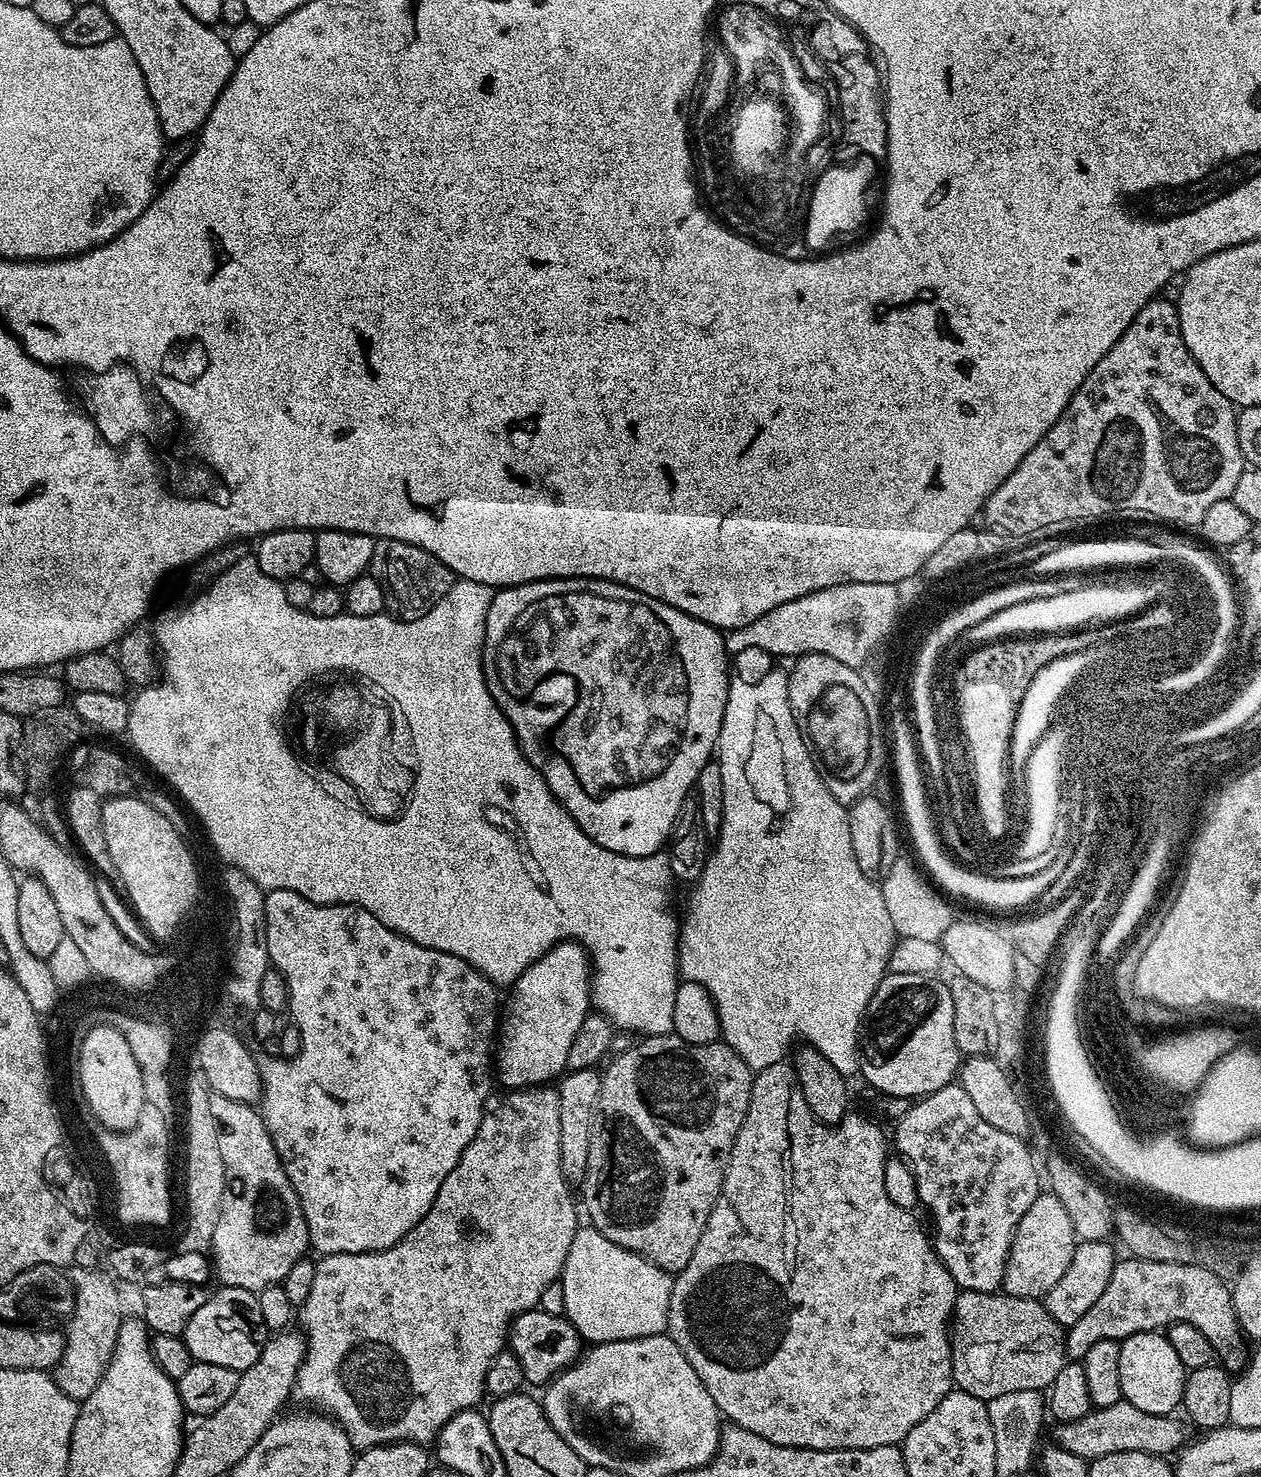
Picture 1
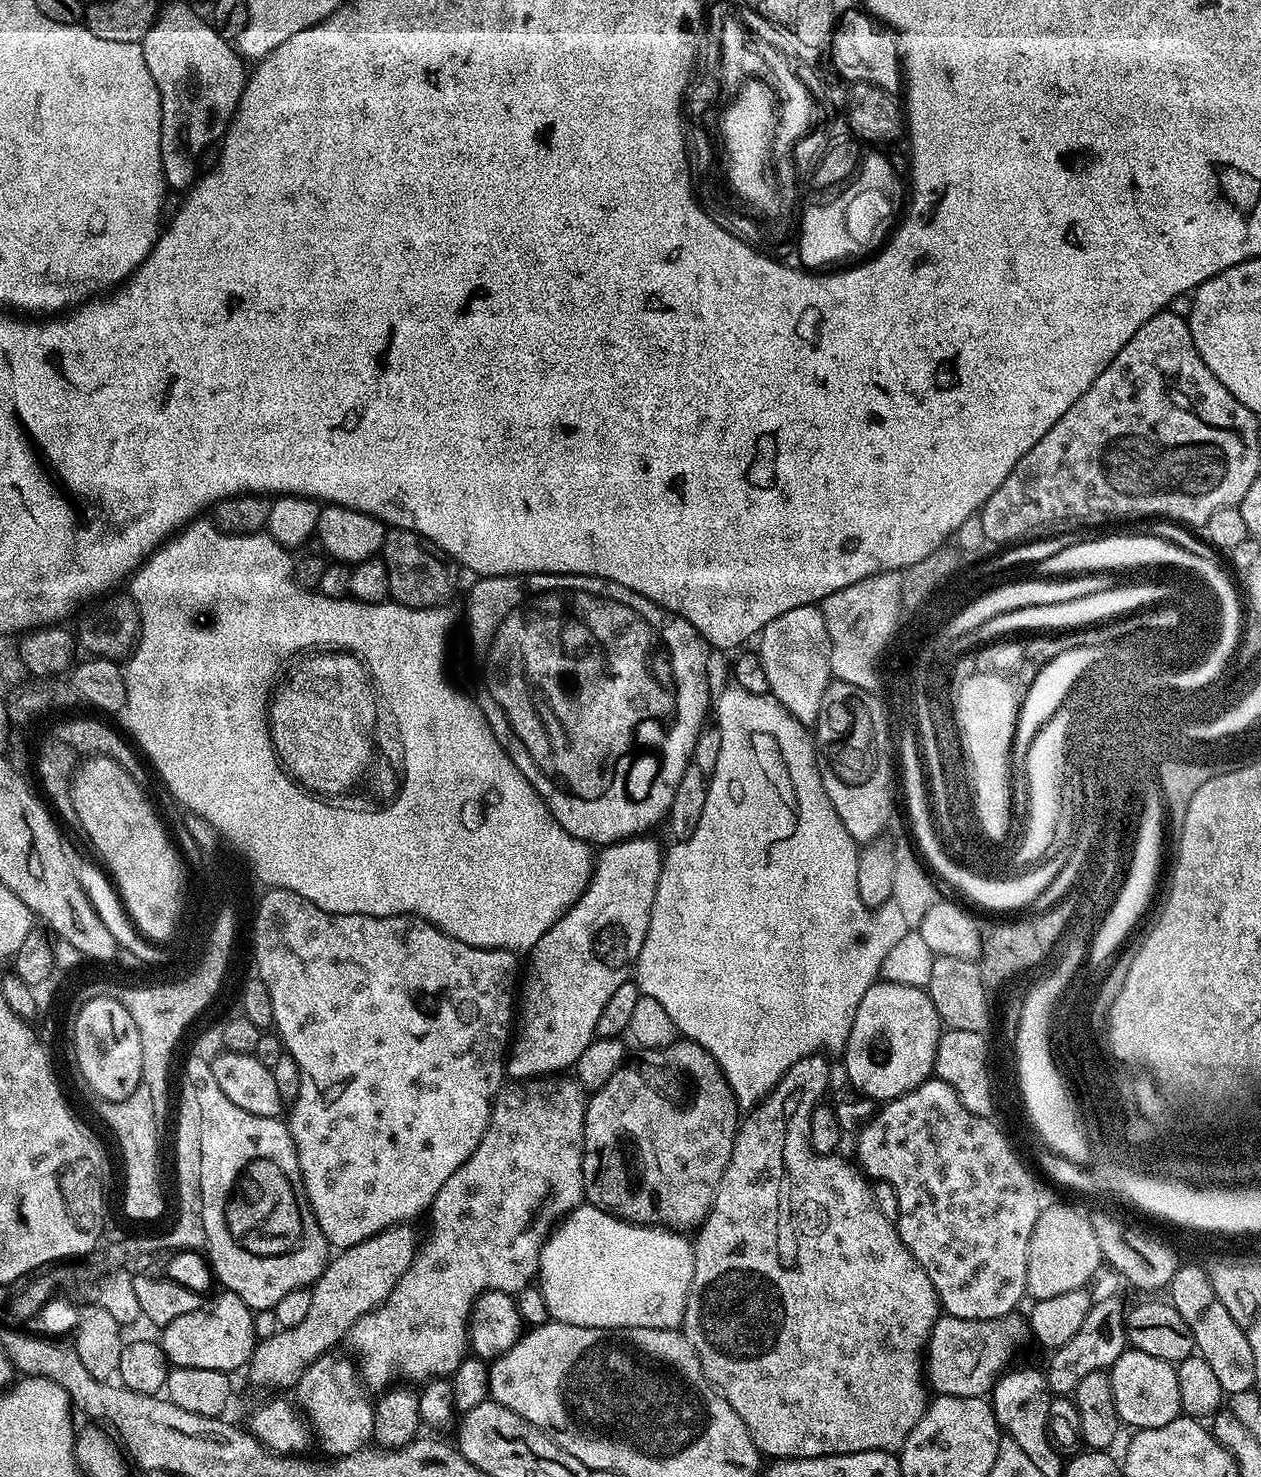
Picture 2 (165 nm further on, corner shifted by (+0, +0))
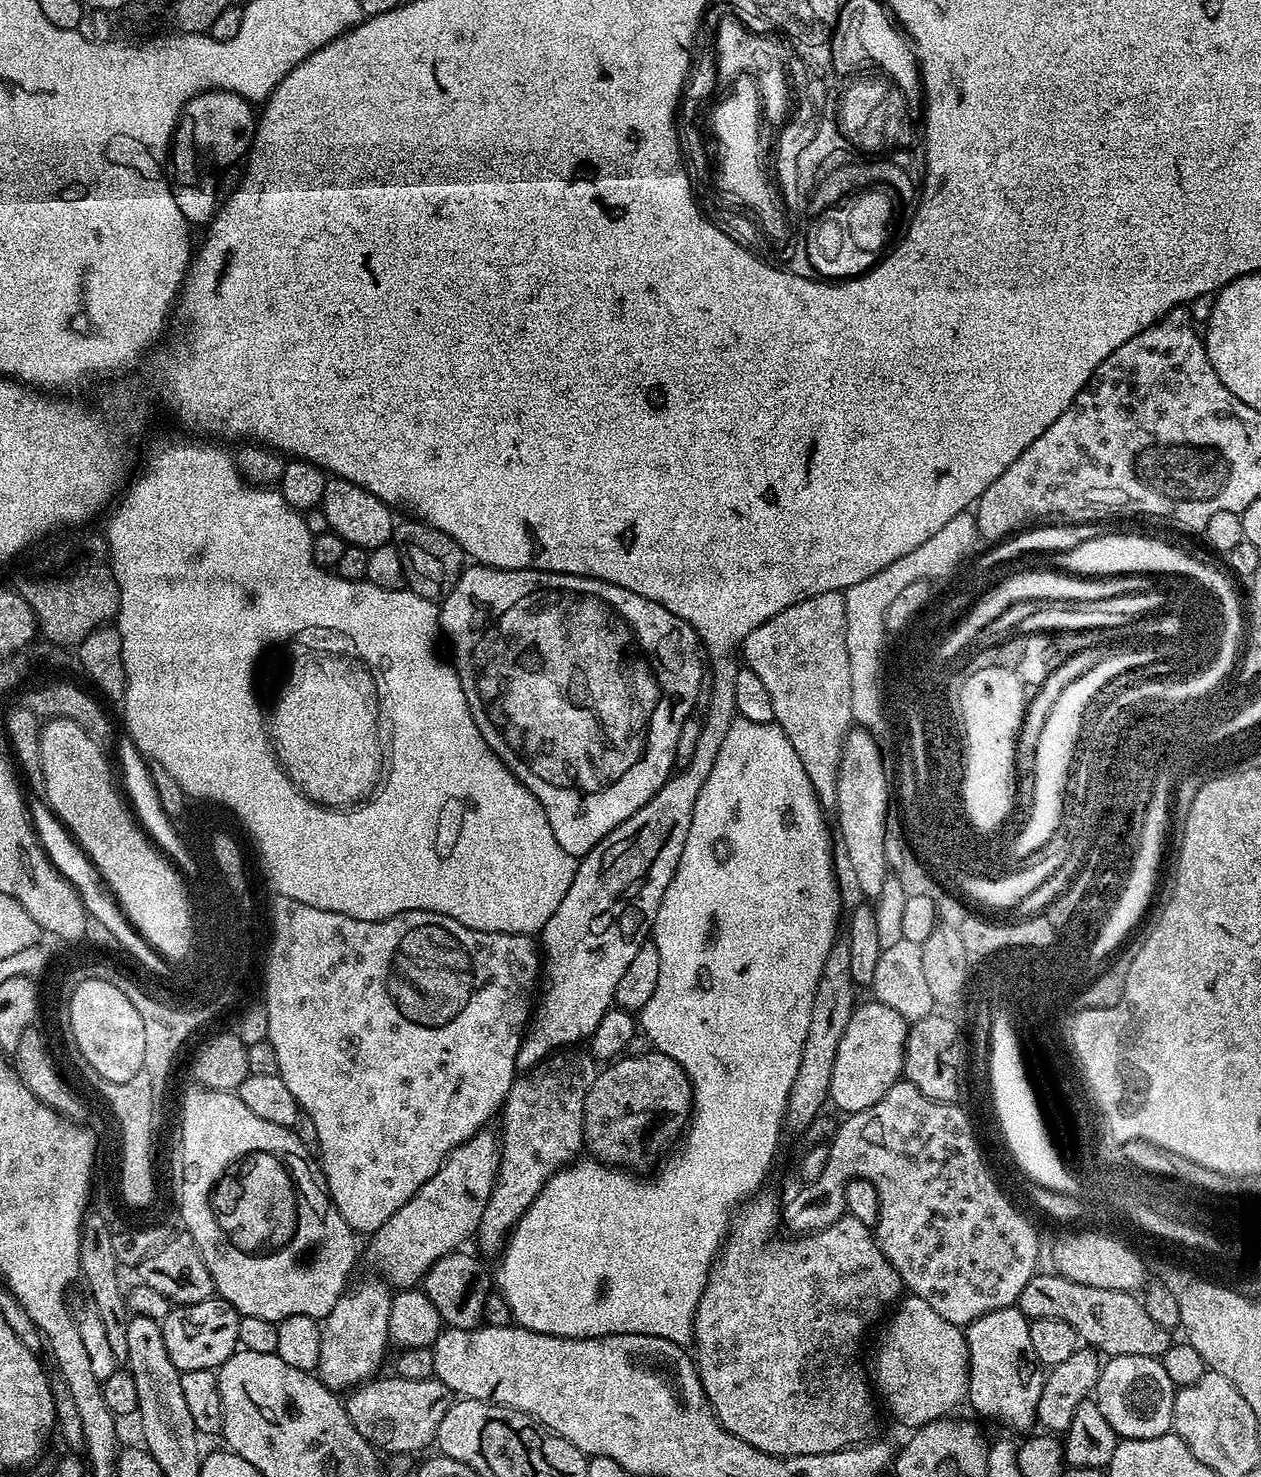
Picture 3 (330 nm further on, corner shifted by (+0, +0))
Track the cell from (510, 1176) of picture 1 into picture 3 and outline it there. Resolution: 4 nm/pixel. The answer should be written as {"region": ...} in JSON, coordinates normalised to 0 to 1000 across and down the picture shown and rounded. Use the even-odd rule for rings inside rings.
{"region":[[[451,708],[439,712],[425,722],[410,728],[404,735],[398,751],[400,766],[397,769],[397,793],[379,832],[379,840],[381,840],[381,844],[387,848],[396,848],[400,844],[406,832],[416,824],[423,811],[427,811],[435,798],[443,791],[454,787],[464,777],[463,747],[468,735],[473,732],[474,720],[469,712],[459,712],[460,711],[459,709]]]}

